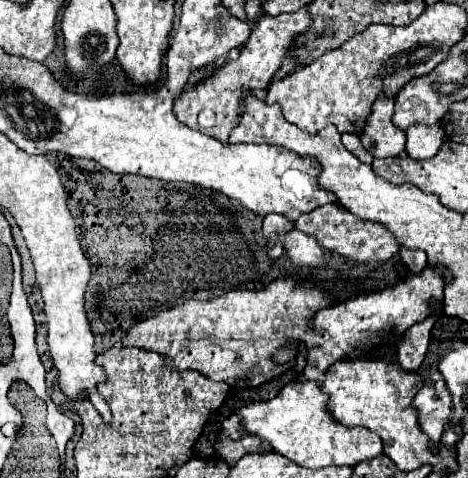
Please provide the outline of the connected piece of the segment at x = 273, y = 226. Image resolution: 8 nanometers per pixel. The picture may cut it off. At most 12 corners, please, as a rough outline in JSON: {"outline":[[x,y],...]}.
{"outline":[[280,214],[264,216],[264,238],[284,234],[294,222]]}

